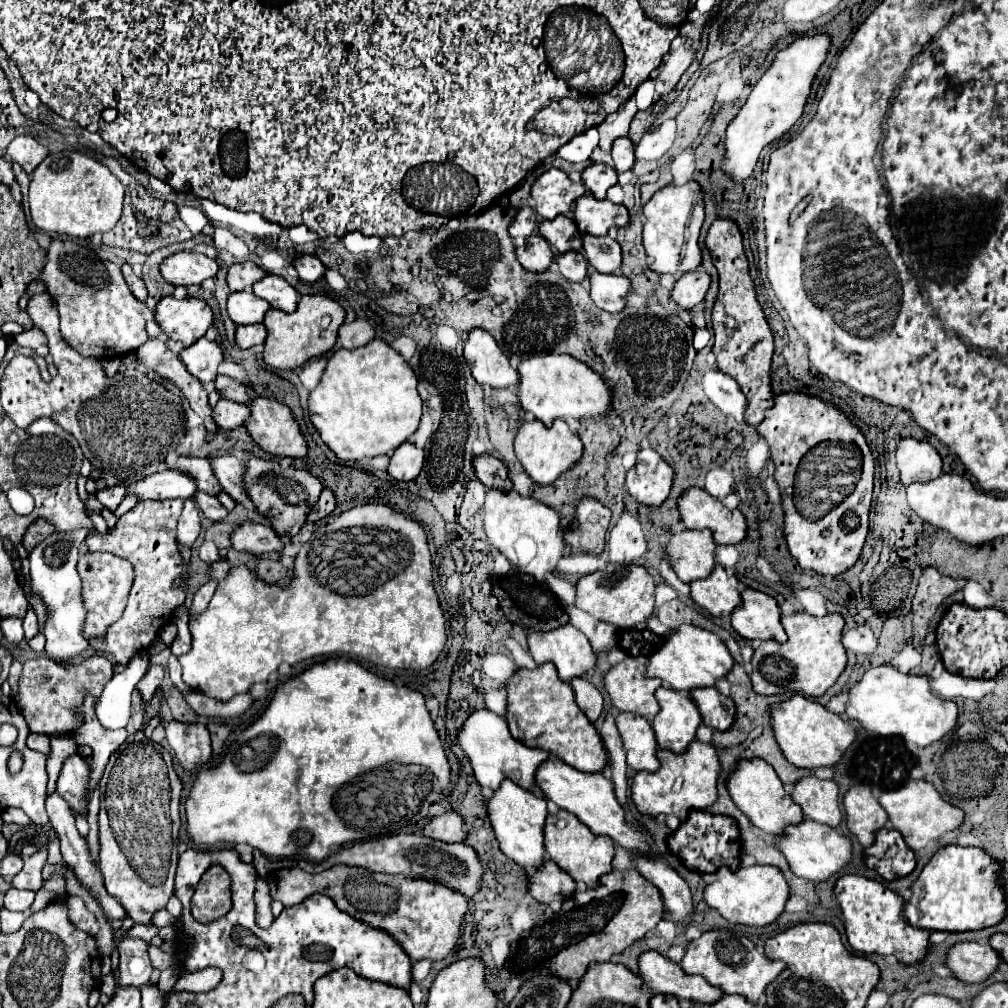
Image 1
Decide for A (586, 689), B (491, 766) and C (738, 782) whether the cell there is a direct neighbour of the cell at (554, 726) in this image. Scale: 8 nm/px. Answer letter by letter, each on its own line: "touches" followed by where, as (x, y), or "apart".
A: touches (579, 706)
B: touches (524, 743)
C: apart

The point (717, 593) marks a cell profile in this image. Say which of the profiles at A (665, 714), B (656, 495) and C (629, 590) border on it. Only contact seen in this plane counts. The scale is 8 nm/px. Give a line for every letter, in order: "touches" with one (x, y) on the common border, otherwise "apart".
A: apart
B: apart
C: apart

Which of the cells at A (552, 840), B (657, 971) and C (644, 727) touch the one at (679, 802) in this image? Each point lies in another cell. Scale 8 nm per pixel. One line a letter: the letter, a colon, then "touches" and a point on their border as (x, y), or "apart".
A: apart
B: apart
C: touches (659, 764)

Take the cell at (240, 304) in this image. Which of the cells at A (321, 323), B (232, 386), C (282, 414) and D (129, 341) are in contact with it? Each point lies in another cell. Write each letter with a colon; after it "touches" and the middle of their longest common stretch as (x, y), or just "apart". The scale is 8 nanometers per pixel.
A: touches (265, 314)
B: apart
C: apart
D: apart

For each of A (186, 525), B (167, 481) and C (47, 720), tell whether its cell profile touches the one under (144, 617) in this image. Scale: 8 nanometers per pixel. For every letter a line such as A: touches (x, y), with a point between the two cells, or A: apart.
A: touches (177, 524)
B: touches (162, 500)
C: touches (109, 658)

